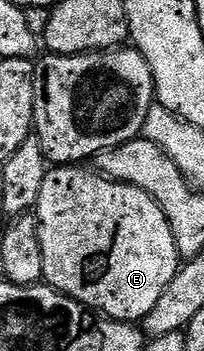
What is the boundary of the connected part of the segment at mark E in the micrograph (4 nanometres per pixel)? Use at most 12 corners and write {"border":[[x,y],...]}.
{"border":[[53,166],[35,209],[43,280],[140,322],[179,257],[159,206]]}

